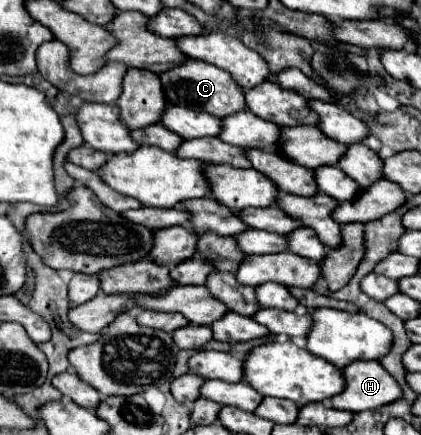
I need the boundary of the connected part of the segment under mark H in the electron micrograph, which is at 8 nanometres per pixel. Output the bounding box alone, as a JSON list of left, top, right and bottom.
[330,361,402,413]

